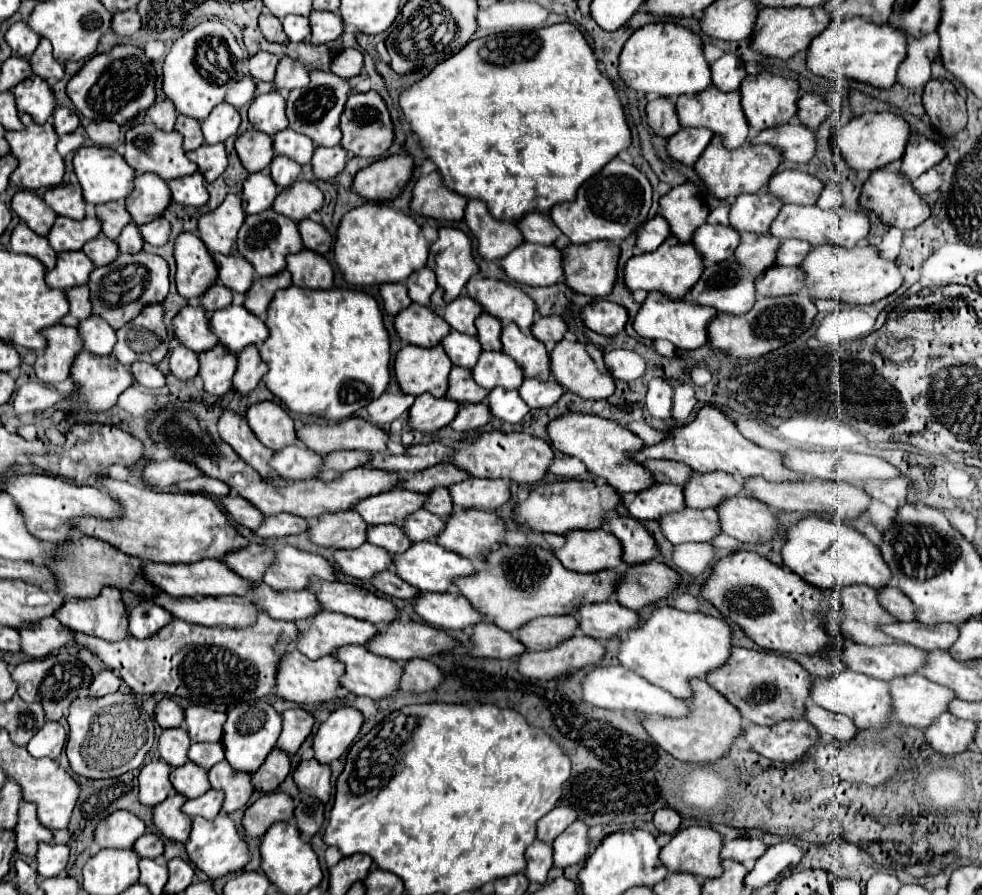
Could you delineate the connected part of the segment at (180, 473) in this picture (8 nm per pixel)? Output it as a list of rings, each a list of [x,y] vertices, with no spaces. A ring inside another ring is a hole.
[[[169,459],[169,461],[161,461],[161,463],[147,463],[143,469],[143,479],[151,485],[151,487],[173,487],[179,481],[187,481],[193,477],[201,477],[203,473],[197,469],[197,465],[189,465],[187,461],[177,461],[177,459]]]

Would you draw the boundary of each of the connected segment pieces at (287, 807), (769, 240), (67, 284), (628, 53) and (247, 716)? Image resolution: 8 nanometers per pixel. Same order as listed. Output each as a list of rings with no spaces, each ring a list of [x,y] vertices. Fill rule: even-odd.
[[[275,791],[261,795],[243,815],[243,831],[247,837],[261,837],[273,823],[293,819],[293,801],[287,793]]]
[[[741,233],[741,245],[737,247],[735,261],[739,265],[745,265],[755,277],[763,273],[765,269],[773,267],[775,263],[775,251],[781,241],[773,237],[771,233],[767,235],[755,235],[755,233]]]
[[[65,251],[57,255],[57,265],[53,271],[47,271],[45,281],[49,287],[67,291],[71,287],[85,285],[93,267],[93,261],[89,261],[89,257],[83,251]]]
[[[649,23],[637,29],[623,45],[619,77],[637,93],[655,93],[667,99],[697,95],[711,85],[711,69],[703,57],[701,39],[693,31],[673,23]]]
[[[267,701],[241,703],[227,713],[227,721],[223,725],[221,743],[225,749],[225,759],[235,771],[255,773],[263,765],[269,751],[275,747],[279,733],[281,733],[281,715]]]

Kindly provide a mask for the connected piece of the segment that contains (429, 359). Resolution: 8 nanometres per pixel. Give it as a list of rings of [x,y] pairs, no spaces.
[[[405,345],[393,363],[395,379],[403,393],[423,395],[431,393],[433,397],[443,397],[447,393],[447,377],[451,371],[451,361],[443,353],[443,347],[421,349],[417,345]]]

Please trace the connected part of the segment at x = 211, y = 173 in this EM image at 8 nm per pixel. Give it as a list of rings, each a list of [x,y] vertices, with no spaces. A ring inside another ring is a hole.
[[[203,143],[199,149],[195,151],[187,151],[187,157],[197,163],[199,171],[203,173],[205,181],[215,181],[227,167],[227,155],[225,155],[225,145],[217,143],[217,145],[207,145]]]

